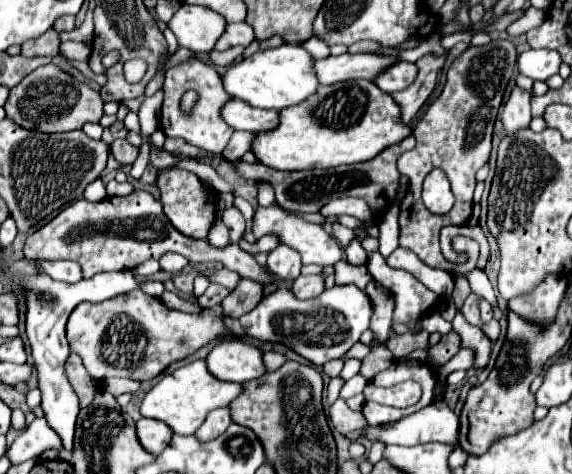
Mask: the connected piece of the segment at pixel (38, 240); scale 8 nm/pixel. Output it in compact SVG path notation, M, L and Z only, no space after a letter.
M143 190L123 197L106 197L99 203L77 199L47 225L27 235L23 253L27 259L35 261L75 261L81 265L85 279L91 279L103 271L133 269L147 259L161 259L165 253L179 253L191 263L221 263L225 269L235 271L241 277L251 277L259 283L269 281L269 273L263 271L253 255L245 253L237 245L229 243L227 247L213 247L207 239L191 239L175 231L161 209L161 201Z

